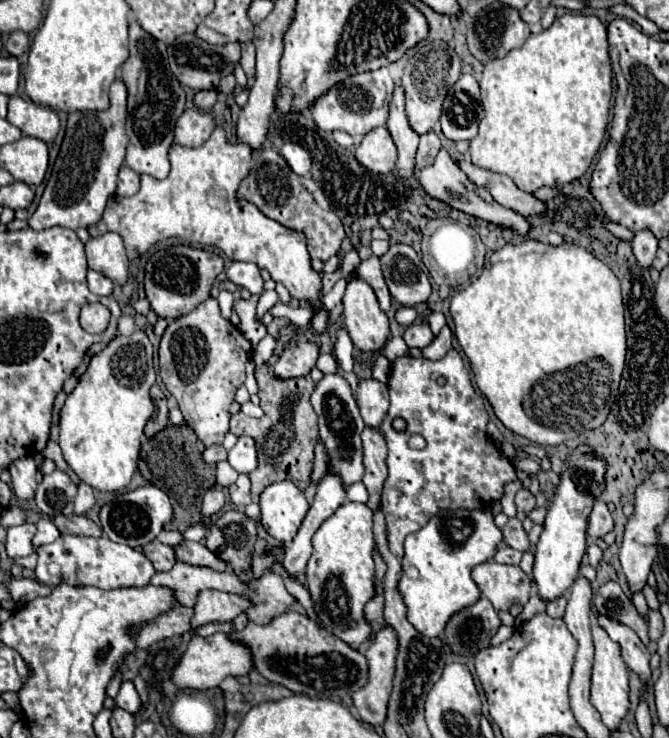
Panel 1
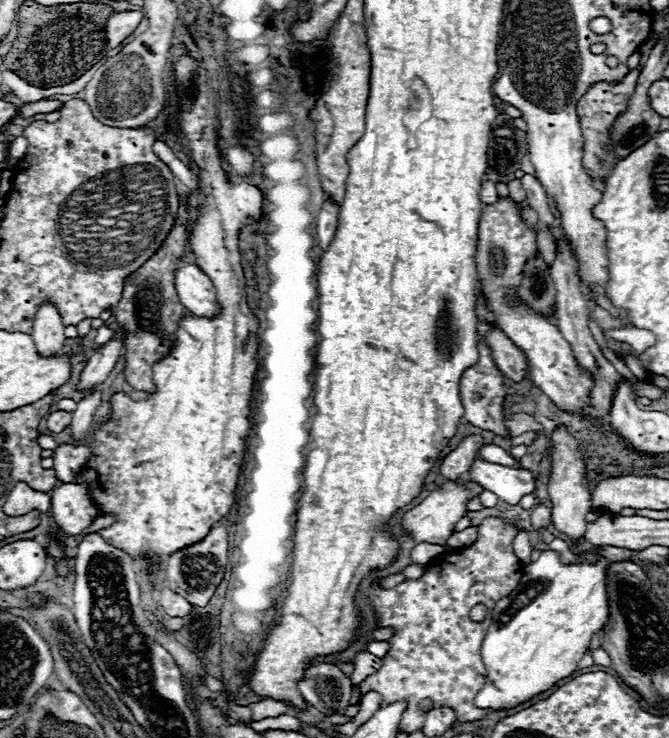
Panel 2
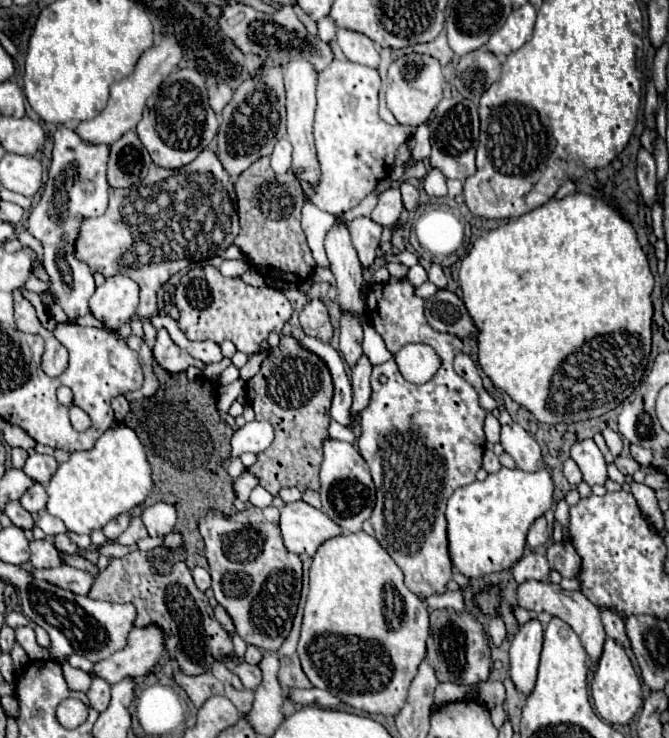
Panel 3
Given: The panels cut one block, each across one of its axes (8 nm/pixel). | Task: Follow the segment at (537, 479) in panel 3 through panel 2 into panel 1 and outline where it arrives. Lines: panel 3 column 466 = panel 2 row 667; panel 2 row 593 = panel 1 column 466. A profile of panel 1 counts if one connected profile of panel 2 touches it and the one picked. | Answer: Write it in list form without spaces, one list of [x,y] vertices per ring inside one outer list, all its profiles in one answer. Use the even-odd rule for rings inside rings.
[[[442,510],[418,532],[410,534],[404,542],[402,576],[398,578],[398,592],[406,604],[406,618],[424,636],[440,636],[450,616],[480,598],[480,590],[470,572],[474,566],[490,560],[502,532],[492,522],[490,510]]]

